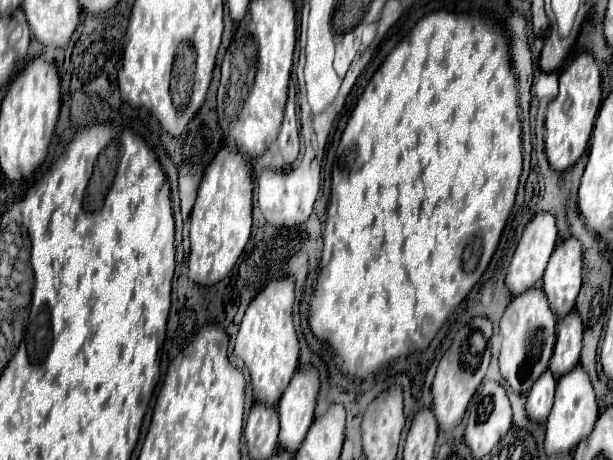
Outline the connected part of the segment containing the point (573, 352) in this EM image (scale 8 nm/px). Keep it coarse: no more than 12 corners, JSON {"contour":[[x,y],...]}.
{"contour":[[574,309],[556,325],[548,369],[556,379],[578,365],[582,319]]}

